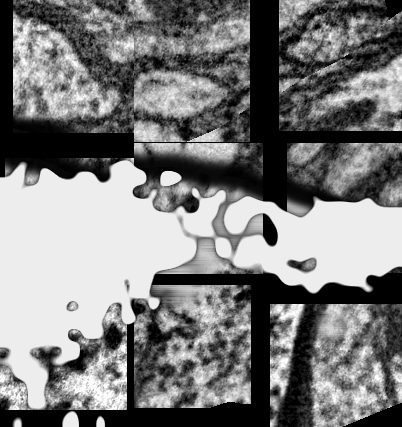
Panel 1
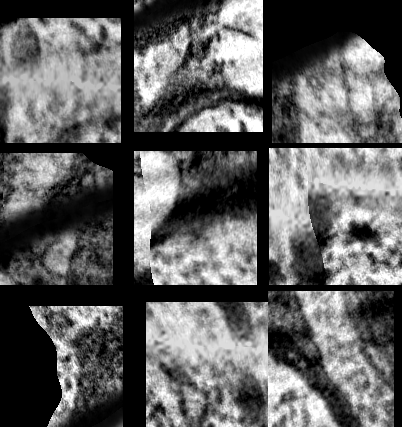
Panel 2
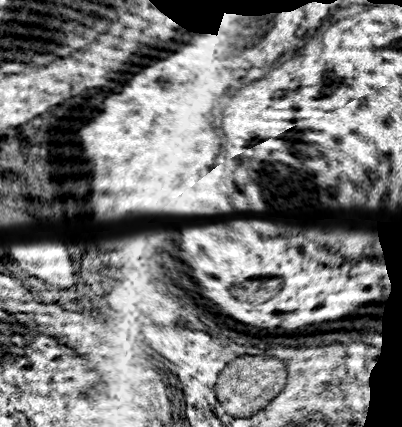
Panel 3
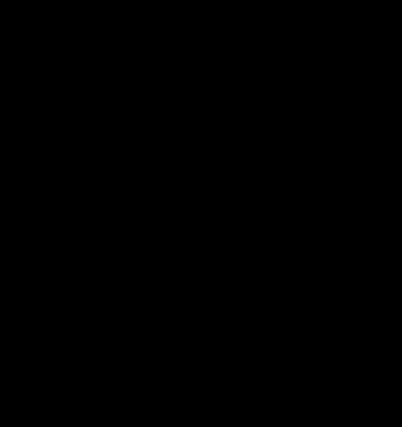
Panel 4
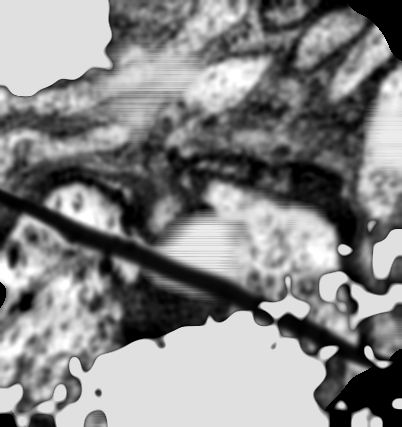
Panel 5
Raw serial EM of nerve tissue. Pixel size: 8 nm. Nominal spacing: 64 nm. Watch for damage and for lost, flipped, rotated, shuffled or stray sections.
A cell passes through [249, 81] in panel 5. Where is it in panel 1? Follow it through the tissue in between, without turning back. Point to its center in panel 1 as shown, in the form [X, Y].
[162, 92]

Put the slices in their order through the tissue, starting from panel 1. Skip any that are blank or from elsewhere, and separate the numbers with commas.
1, 2, 3, 5

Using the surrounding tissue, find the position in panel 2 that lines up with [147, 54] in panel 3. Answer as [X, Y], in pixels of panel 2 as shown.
[244, 311]

